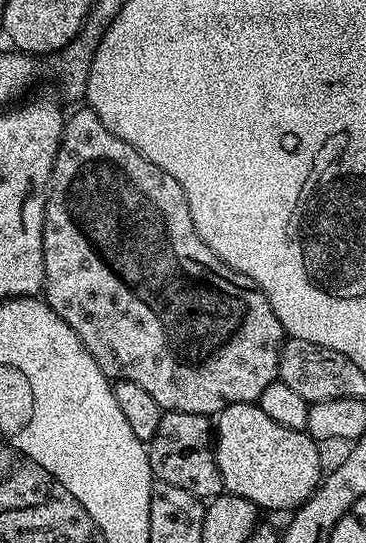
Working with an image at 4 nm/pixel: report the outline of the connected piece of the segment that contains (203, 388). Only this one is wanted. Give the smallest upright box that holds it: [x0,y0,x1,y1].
[44,107,286,415]

